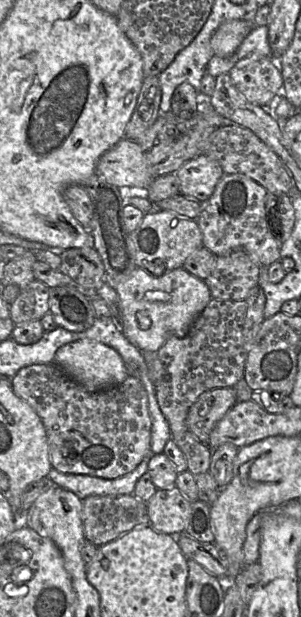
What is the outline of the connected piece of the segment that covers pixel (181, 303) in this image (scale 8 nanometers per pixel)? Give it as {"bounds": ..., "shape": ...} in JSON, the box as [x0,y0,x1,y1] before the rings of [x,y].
{"bounds":[112,267,212,352],"shape":[[[136,267],[124,282],[112,285],[121,305],[121,332],[141,351],[157,352],[171,337],[185,337],[212,299],[207,284],[183,268],[155,276]]]}

